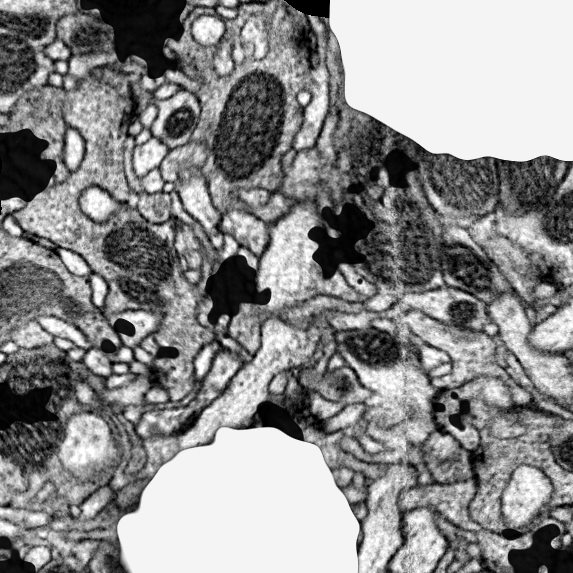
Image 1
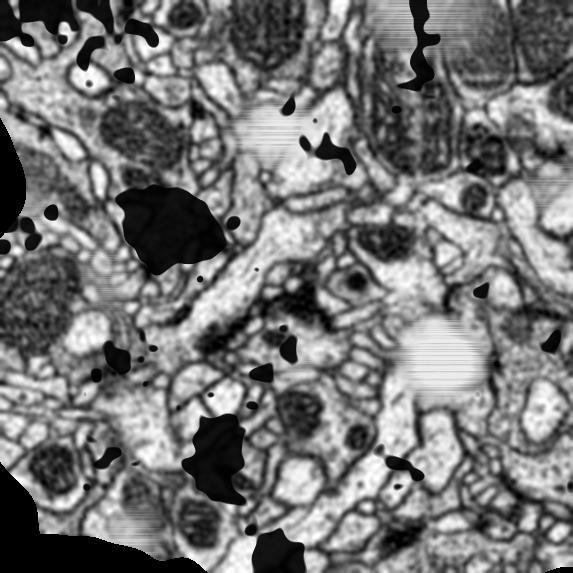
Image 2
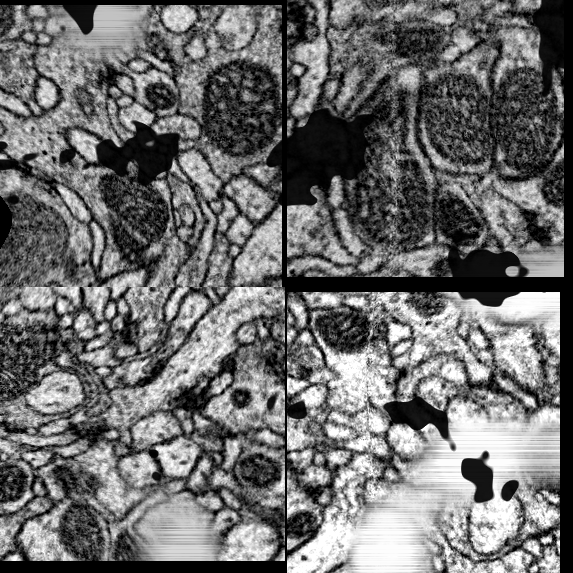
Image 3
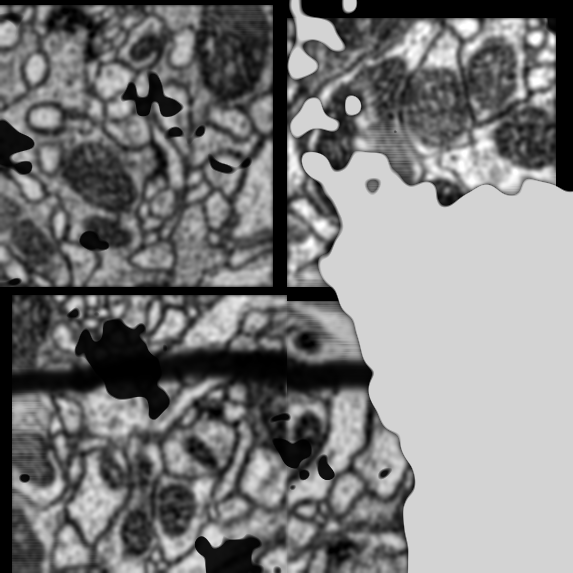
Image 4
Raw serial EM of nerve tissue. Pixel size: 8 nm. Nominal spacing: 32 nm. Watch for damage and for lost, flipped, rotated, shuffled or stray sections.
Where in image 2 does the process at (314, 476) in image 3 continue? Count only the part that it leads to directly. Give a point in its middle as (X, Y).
(357, 391)

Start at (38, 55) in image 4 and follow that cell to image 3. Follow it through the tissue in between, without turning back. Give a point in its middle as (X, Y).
(47, 96)

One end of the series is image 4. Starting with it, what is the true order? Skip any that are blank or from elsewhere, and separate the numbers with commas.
4, 2, 1, 3

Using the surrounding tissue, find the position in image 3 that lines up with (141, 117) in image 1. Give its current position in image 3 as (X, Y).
(119, 83)

